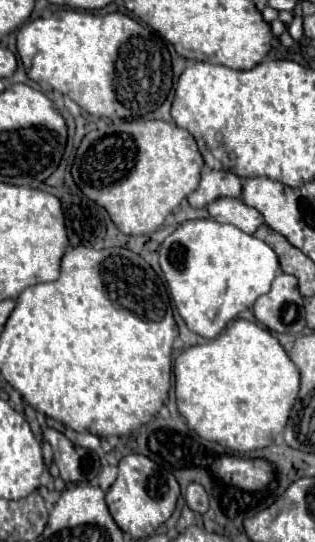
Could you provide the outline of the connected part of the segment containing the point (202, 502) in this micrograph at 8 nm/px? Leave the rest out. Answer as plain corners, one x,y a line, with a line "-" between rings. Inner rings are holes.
190,484
188,486
188,492
186,492
186,504
190,510
198,512
198,514
204,514
208,510
208,494
206,490
200,486
200,484

